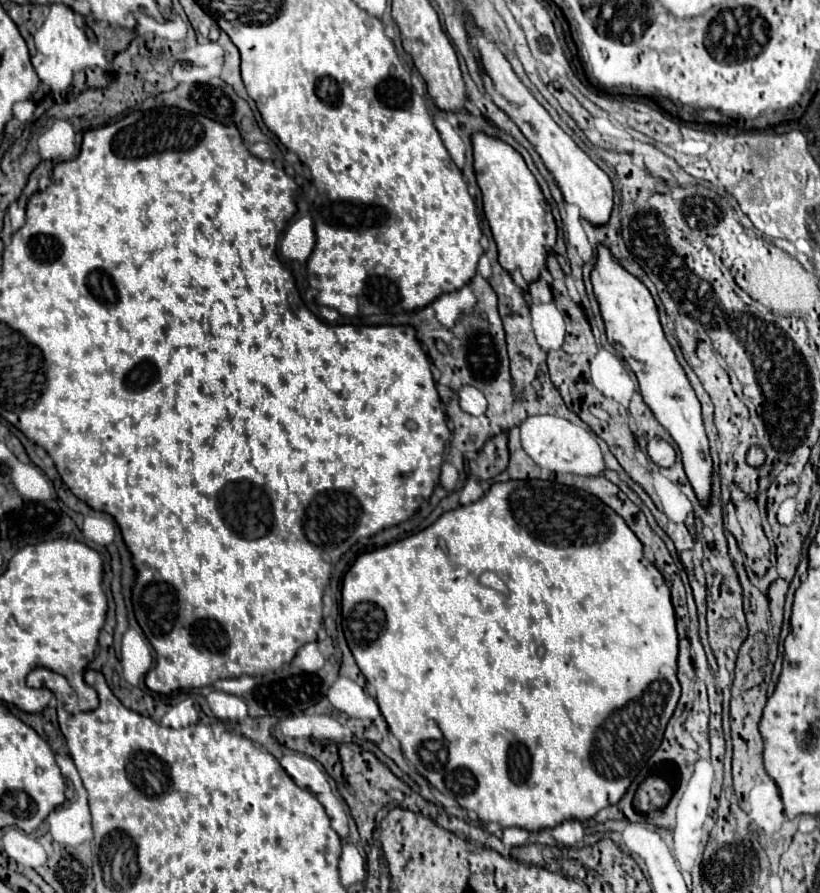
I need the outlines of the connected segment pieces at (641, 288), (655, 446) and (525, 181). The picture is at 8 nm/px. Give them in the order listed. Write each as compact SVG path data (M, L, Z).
M605 245L597 247L597 261L591 271L591 283L601 307L609 343L623 355L629 369L635 373L645 403L651 407L657 421L671 433L671 437L679 445L685 473L697 497L707 503L711 491L711 455L701 421L701 403L661 329L657 305L649 289L627 269L623 269L623 265Z
M659 437L649 439L647 453L649 453L649 457L651 457L657 465L661 465L661 467L671 467L671 465L675 463L675 449L673 449L667 441L663 441L663 439L659 439Z
M475 133L471 141L475 175L483 193L483 211L497 243L499 263L509 275L513 275L515 269L521 269L525 281L533 283L541 277L541 271L547 265L547 255L553 251L557 241L551 207L545 201L533 173L527 169L523 157L513 147L485 133Z

